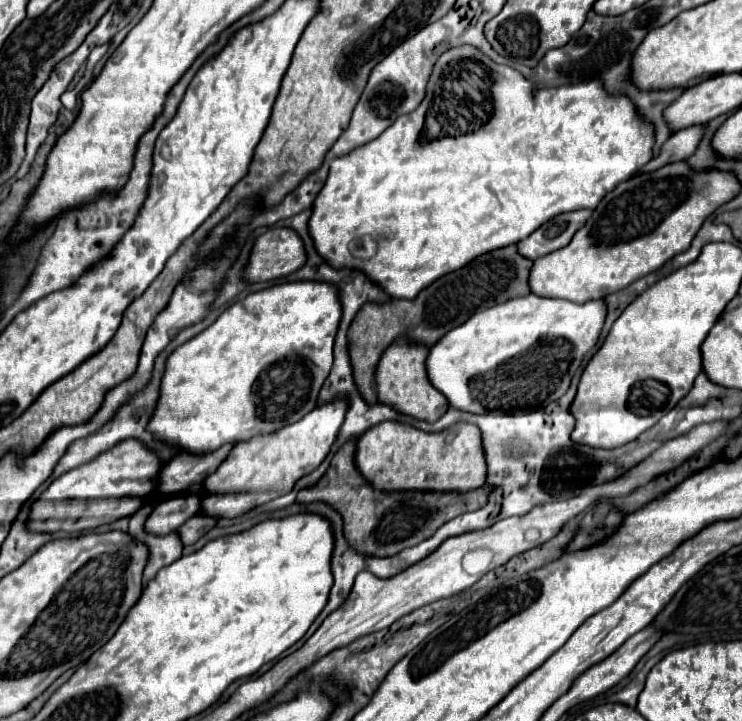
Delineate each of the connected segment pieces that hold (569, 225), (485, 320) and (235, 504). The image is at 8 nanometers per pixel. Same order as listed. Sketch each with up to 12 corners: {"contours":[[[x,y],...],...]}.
{"contours":[[[574,210],[542,224],[518,252],[536,260],[570,244],[592,210]],[[536,294],[430,348],[450,406],[526,414],[566,394],[608,304]],[[346,400],[232,448],[200,512],[236,518],[328,456]]]}

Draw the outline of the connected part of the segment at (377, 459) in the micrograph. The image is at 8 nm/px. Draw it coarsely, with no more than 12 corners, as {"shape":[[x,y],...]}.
{"shape":[[476,424],[366,430],[356,466],[378,490],[486,484]]}

